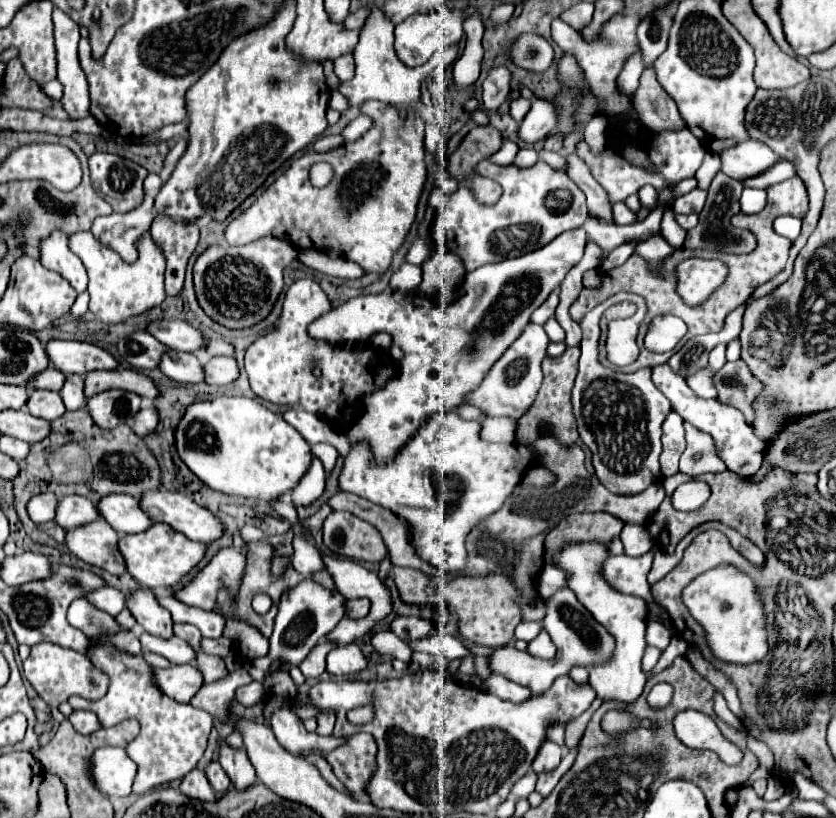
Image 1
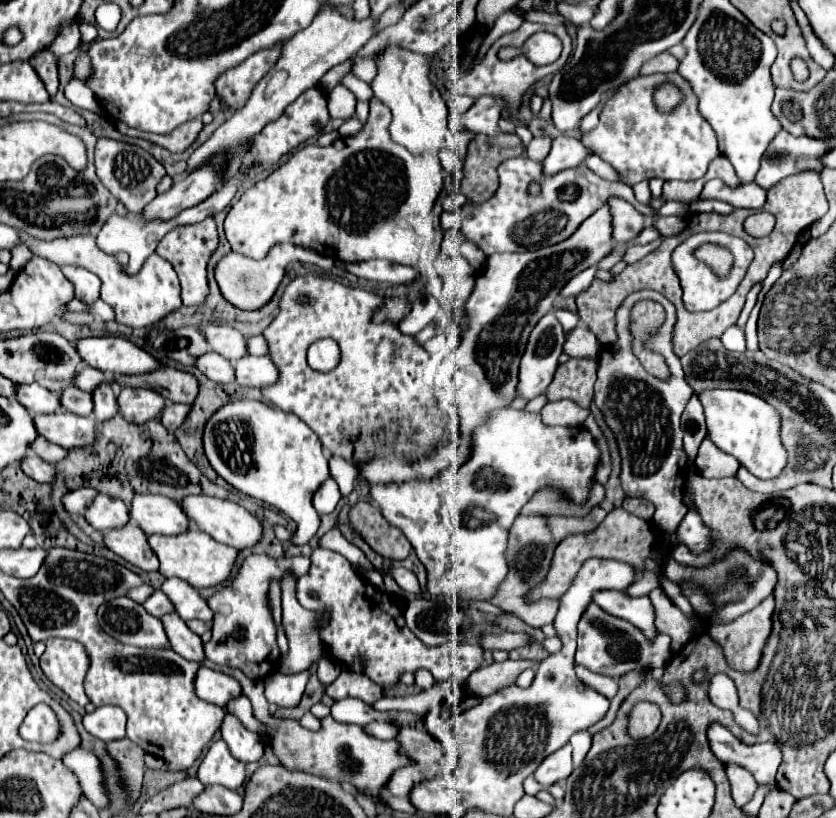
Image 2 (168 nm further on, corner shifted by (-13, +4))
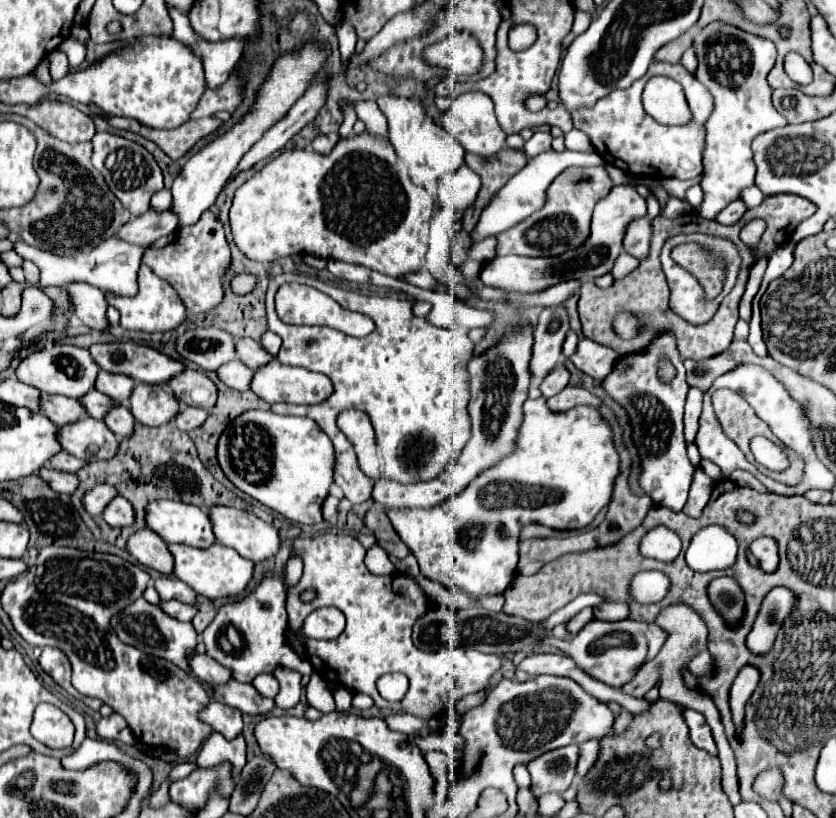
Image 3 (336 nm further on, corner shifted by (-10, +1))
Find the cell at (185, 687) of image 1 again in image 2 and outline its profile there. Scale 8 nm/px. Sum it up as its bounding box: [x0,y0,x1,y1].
[196,666,242,708]

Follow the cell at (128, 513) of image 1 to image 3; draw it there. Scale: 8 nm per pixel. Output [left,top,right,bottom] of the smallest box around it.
[145,501,215,549]

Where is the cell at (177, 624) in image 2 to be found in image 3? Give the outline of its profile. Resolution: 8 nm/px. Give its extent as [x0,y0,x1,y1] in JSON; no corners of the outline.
[189,651,231,683]

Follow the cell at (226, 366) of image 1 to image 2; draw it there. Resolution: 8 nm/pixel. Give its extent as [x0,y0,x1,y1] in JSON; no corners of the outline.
[234,356,278,388]

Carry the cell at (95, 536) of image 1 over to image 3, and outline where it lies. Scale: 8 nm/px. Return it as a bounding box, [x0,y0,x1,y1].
[127,529,173,575]

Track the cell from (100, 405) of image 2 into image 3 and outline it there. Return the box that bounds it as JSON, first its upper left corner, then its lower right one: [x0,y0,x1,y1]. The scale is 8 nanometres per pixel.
[103,405,135,437]

